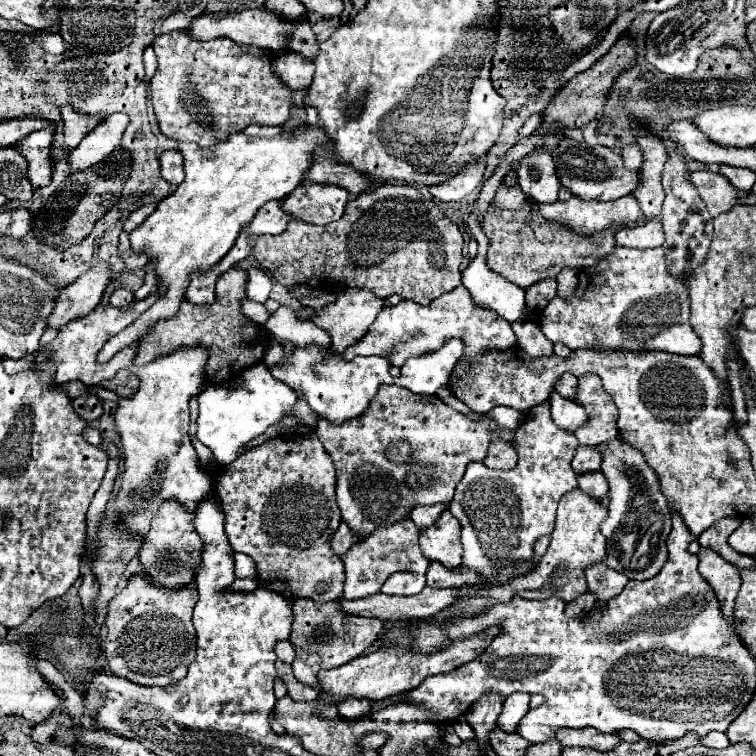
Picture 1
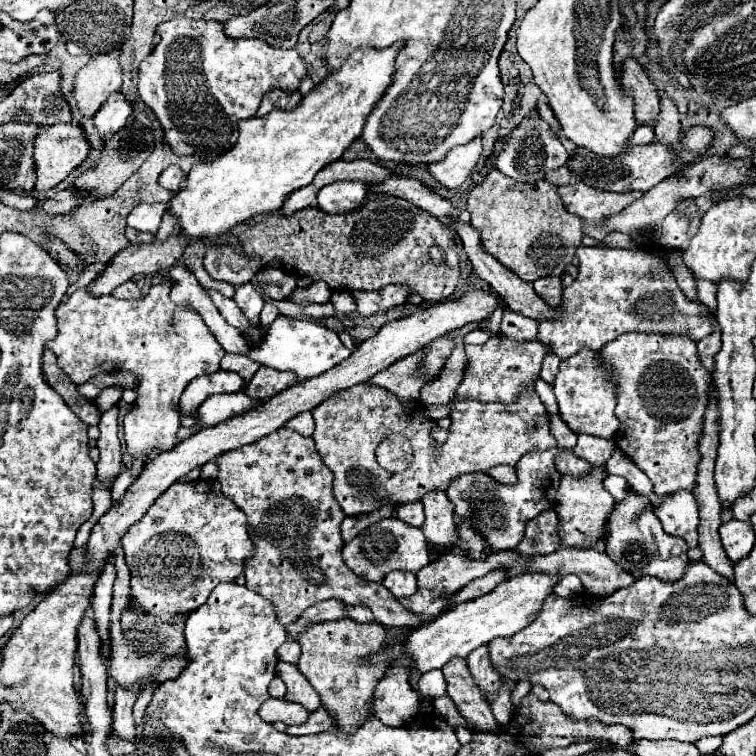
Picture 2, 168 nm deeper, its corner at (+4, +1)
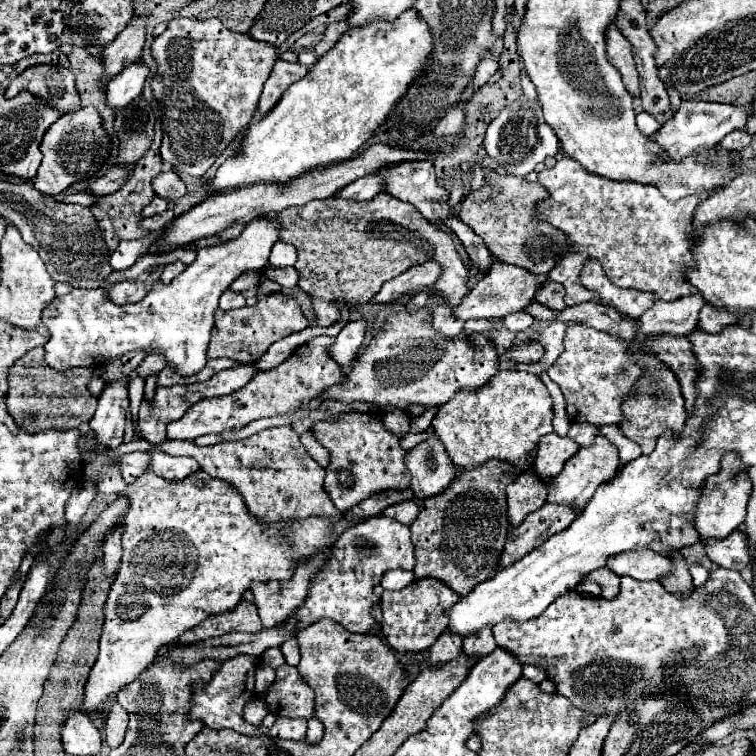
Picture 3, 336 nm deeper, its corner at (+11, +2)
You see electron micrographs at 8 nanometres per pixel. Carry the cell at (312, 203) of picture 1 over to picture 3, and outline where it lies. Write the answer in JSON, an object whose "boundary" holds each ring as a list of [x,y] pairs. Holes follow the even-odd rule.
{"boundary":[[[369,174],[345,186],[337,196],[351,202],[365,202],[373,200],[373,196],[377,196],[379,192],[385,192],[385,178],[381,178],[379,174]]]}

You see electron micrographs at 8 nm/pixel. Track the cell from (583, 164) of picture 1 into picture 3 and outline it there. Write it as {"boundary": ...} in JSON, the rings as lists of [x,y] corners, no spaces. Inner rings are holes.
{"boundary":[[[689,100],[689,102],[683,102],[679,106],[677,114],[673,114],[673,118],[663,124],[663,128],[655,134],[655,142],[665,148],[669,158],[673,158],[677,162],[681,158],[693,154],[699,146],[711,148],[711,146],[719,144],[719,140],[727,132],[731,132],[733,128],[743,128],[751,116],[755,116],[755,112],[749,112],[749,108],[743,108],[743,106]]]}

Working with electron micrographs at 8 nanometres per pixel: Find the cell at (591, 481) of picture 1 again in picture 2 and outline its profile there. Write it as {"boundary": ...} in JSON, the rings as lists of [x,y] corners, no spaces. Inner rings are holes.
{"boundary":[[[560,453],[560,457],[556,457],[556,469],[564,475],[572,475],[572,477],[582,477],[588,475],[592,471],[592,465],[588,465],[588,461],[578,459],[574,453]]]}

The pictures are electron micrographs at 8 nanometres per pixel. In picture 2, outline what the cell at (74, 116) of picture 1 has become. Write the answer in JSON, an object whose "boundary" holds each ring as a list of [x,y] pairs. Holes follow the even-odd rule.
{"boundary":[[[118,51],[92,59],[76,73],[76,83],[72,89],[80,115],[84,119],[94,117],[94,113],[104,105],[110,93],[120,91],[120,87],[122,71],[118,63]]]}

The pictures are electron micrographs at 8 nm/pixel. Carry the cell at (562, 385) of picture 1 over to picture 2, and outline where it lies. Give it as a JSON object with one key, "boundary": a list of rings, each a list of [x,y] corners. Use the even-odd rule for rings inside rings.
{"boundary":[[[548,355],[548,357],[544,359],[544,363],[542,363],[540,377],[542,377],[546,383],[554,385],[554,381],[556,381],[556,373],[558,373],[558,365],[560,365],[560,359],[558,359],[556,355]]]}

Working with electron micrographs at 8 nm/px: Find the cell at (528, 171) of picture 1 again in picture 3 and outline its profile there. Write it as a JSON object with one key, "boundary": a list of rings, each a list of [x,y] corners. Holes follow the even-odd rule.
{"boundary":[[[517,98],[499,112],[499,116],[487,128],[483,146],[487,154],[493,160],[497,160],[507,170],[507,174],[513,176],[531,174],[539,162],[559,152],[559,140],[555,132],[545,124],[541,104],[537,100],[527,100],[527,98]]]}

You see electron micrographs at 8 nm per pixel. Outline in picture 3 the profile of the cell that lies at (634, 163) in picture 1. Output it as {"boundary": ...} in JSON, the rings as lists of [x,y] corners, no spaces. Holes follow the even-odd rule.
{"boundary":[[[639,112],[639,114],[637,114],[637,126],[639,126],[639,130],[641,130],[645,136],[653,136],[653,134],[661,128],[661,124],[655,120],[655,116],[651,116],[651,114],[647,114],[647,112]]]}

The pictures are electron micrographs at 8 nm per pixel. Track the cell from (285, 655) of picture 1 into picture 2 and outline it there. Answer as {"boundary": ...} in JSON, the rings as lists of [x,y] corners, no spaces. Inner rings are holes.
{"boundary":[[[286,641],[280,649],[278,649],[278,657],[282,661],[288,661],[288,663],[296,663],[300,659],[300,645],[296,641]]]}

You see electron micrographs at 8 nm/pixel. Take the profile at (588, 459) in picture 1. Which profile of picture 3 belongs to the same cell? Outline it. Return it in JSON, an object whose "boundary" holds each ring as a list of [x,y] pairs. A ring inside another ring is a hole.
{"boundary":[[[573,422],[569,428],[569,438],[573,438],[579,446],[589,446],[593,444],[595,436],[599,434],[599,428],[593,424],[581,424],[581,422]]]}

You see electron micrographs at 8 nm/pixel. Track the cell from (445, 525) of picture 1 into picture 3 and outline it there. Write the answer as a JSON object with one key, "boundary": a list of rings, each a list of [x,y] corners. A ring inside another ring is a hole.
{"boundary":[[[431,434],[427,440],[407,450],[405,466],[411,472],[411,488],[415,490],[417,500],[425,500],[443,492],[453,480],[455,468],[437,434]]]}

